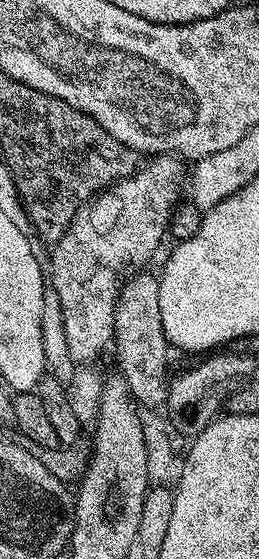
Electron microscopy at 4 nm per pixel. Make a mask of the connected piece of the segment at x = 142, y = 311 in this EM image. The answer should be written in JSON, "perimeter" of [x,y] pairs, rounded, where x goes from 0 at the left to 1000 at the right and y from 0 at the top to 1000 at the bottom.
{"perimeter":[[[575,487],[510,494],[471,506],[467,519],[452,524],[429,623],[432,628],[452,628],[448,664],[490,683],[502,710],[533,725],[614,728],[633,725],[653,703],[645,674],[656,671],[653,630],[660,631],[660,617],[637,605],[614,555],[622,503],[595,488],[587,494]]]}

